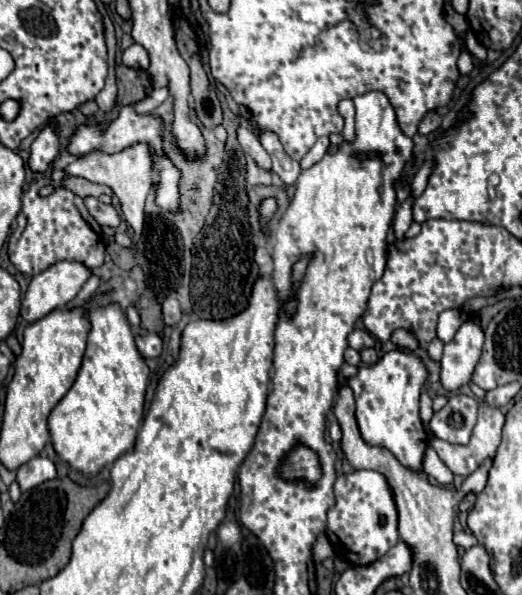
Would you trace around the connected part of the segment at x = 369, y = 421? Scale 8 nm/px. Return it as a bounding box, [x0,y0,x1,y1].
[348,349,428,473]

